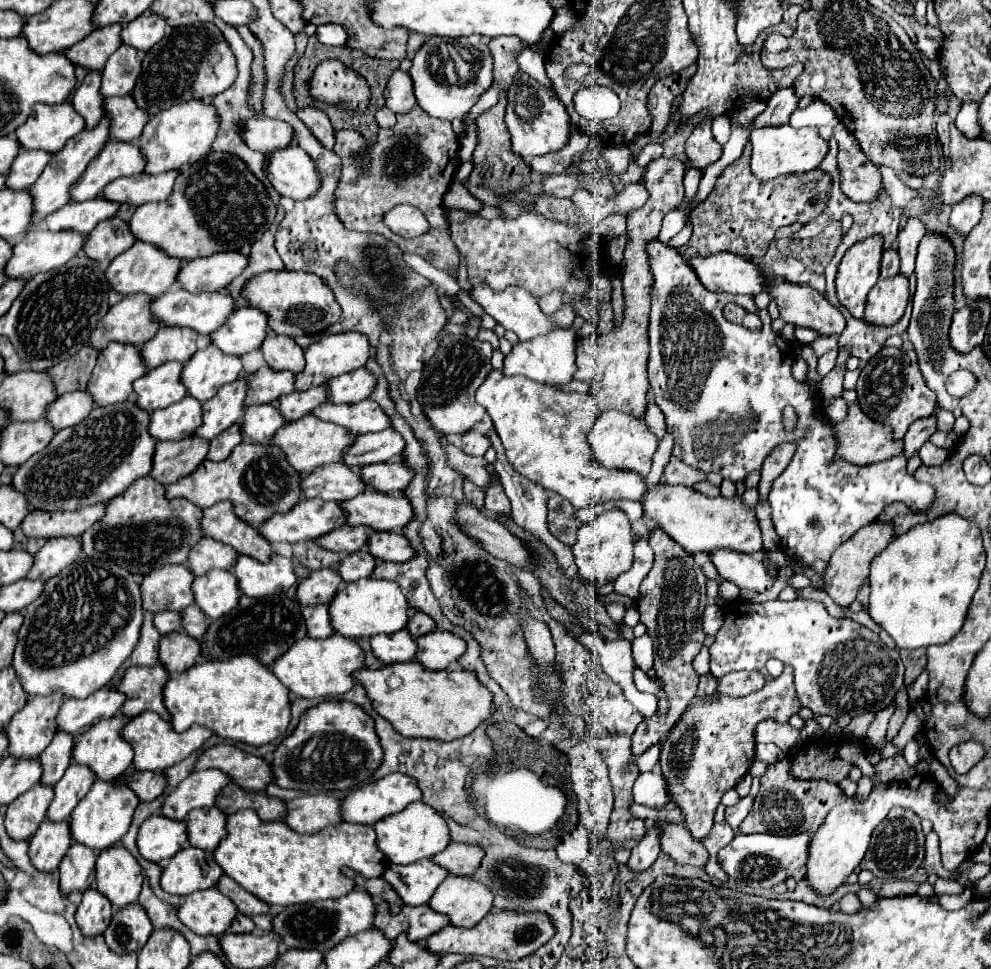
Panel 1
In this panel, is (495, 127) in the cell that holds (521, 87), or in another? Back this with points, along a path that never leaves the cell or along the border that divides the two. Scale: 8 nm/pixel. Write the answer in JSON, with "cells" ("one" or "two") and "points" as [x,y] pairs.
{"cells":"two","points":[[507,91],[505,121],[506,126],[508,127],[508,130],[511,134],[512,150],[516,154],[519,154],[525,161],[528,162]]}

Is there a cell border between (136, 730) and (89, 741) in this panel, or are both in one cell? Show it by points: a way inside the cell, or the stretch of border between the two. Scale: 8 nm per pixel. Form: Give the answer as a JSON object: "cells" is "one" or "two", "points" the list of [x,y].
{"cells":"two","points":[[132,717],[132,720],[128,722],[128,725],[122,731],[122,736],[124,737],[124,740],[127,740],[134,749],[132,770]]}

